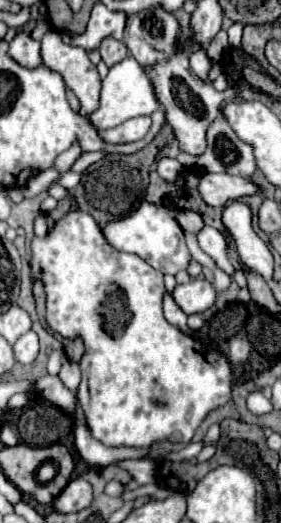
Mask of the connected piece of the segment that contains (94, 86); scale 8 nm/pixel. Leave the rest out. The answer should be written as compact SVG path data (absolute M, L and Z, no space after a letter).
M51 30L41 40L41 56L43 64L59 72L67 88L77 94L81 102L79 114L89 120L89 116L99 107L102 80L95 64L91 64L91 60L87 58L87 52L77 46L65 44L61 40L61 34Z

